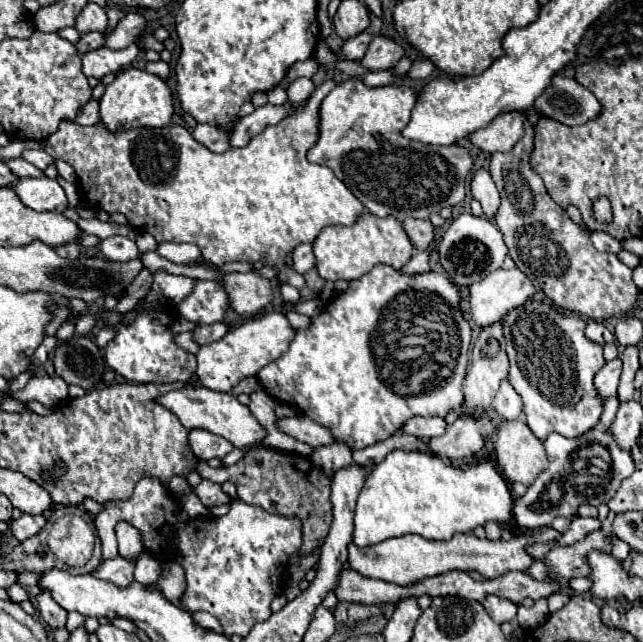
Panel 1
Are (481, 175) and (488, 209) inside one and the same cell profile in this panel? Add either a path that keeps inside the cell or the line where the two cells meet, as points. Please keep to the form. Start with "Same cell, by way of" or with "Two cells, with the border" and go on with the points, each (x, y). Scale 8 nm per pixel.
Same cell, by way of (482, 192)

